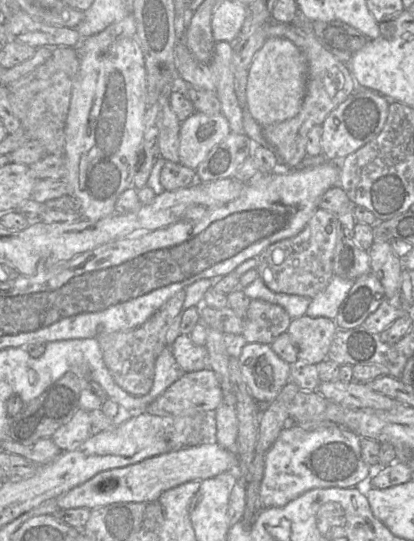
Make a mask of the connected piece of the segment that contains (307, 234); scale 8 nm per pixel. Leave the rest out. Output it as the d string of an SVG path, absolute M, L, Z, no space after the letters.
M318 208L298 235L272 244L257 257L259 278L274 292L312 299L334 277L332 262L339 228L337 215Z

